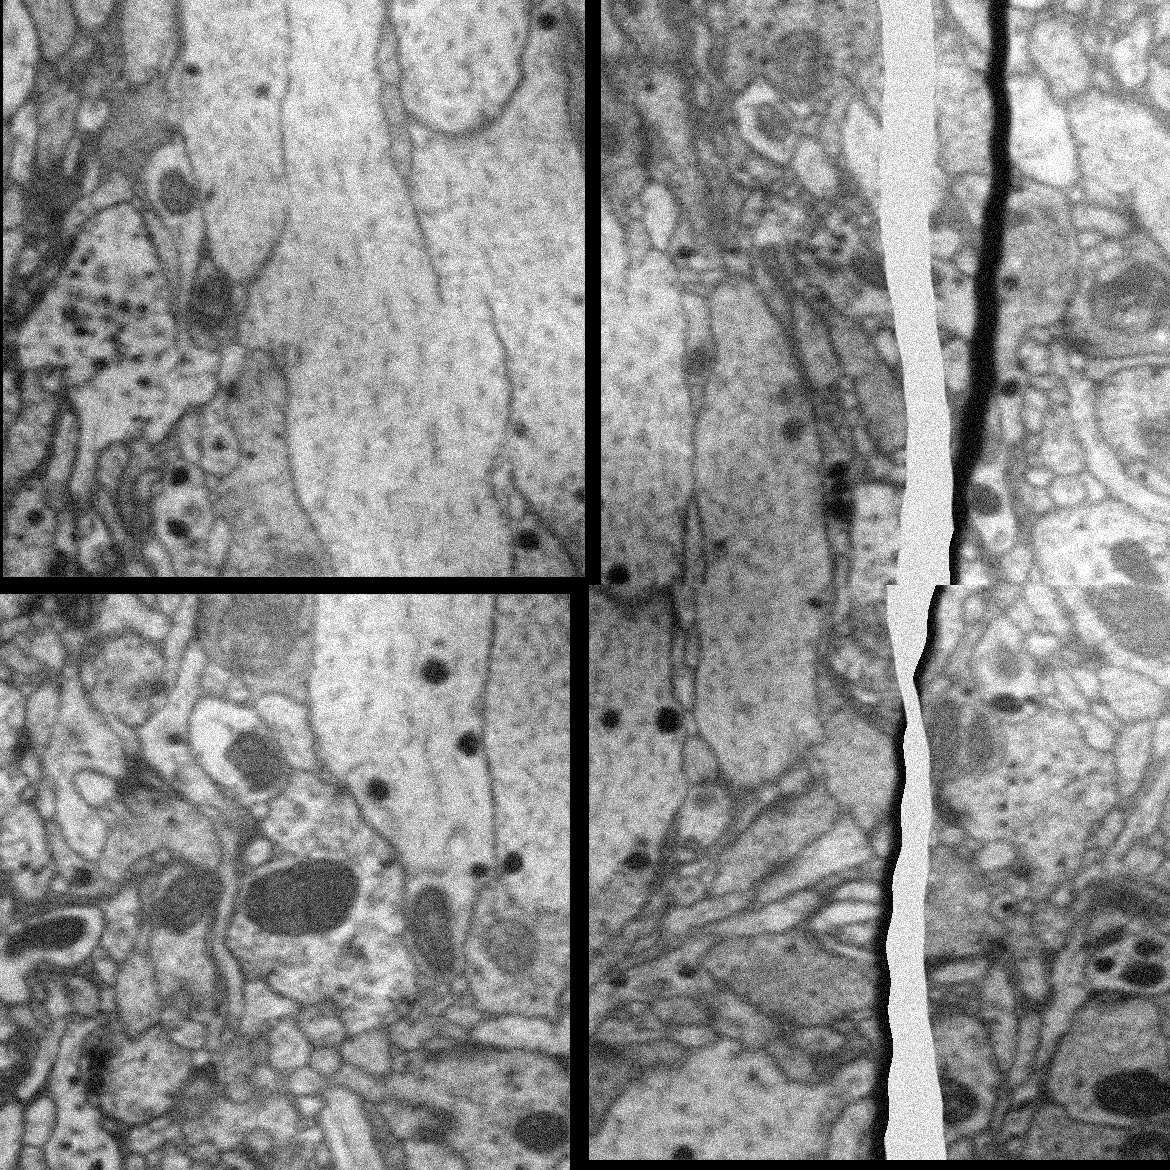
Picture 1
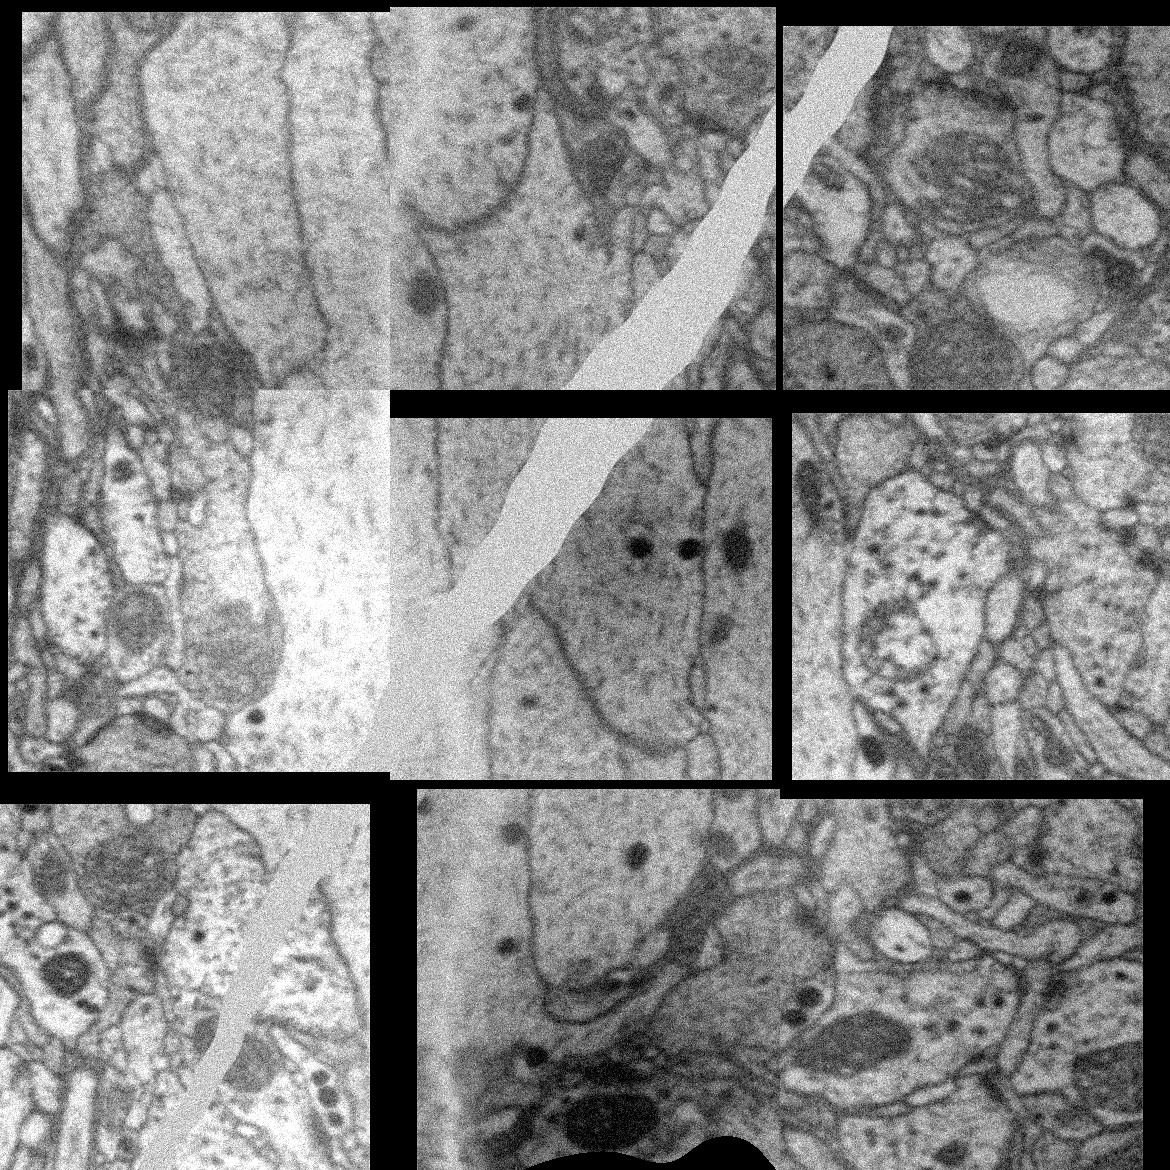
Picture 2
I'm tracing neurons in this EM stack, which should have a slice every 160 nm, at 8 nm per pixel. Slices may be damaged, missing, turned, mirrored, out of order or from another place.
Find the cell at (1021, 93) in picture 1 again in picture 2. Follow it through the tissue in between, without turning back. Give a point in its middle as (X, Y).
(1122, 212)

